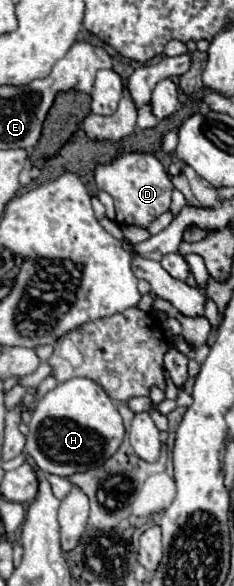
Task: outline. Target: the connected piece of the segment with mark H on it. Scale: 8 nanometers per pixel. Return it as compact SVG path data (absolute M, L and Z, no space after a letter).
M71 378L49 390L39 400L27 426L29 434L21 456L25 460L33 458L35 464L47 474L65 478L103 464L103 460L117 452L125 436L123 420L111 398L89 378Z

